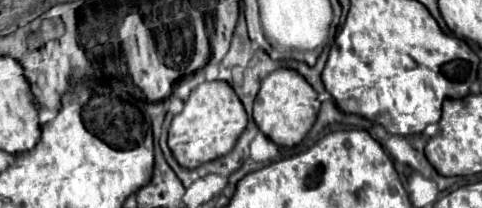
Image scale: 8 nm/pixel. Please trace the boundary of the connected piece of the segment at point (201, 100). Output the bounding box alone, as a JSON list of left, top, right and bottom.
[168,81,246,169]

